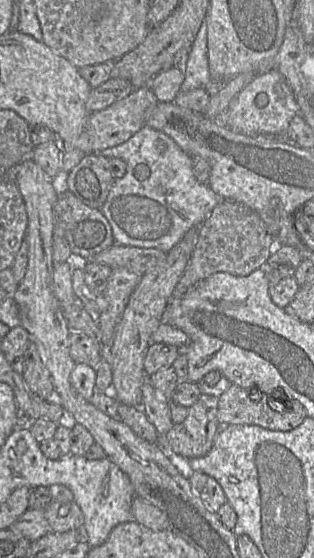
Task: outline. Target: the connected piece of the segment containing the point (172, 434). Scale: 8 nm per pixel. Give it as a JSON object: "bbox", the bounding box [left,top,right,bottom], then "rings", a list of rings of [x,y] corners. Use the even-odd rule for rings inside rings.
{"bbox":[159,394,221,459],"rings":[[[200,394],[198,400],[188,408],[186,419],[174,424],[162,437],[159,444],[170,455],[183,459],[204,457],[213,446],[214,438],[221,425],[217,419],[219,398]]]}

